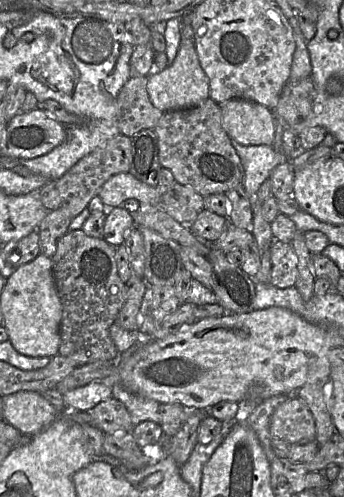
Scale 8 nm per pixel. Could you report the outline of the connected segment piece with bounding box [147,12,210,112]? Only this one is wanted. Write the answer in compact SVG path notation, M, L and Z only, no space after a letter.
M191 12L189 14L184 14L181 18L176 19L180 19L181 22L181 43L177 56L173 63L166 67L164 70L160 72L155 72L154 70L154 72L149 75L147 85L147 91L151 103L163 112L192 108L200 105L205 100L210 98L209 78L200 65L199 57L197 55L196 46L194 43L194 33L191 25Z

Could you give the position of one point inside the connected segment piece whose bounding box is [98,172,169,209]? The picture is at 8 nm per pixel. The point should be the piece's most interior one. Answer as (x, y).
(115, 191)

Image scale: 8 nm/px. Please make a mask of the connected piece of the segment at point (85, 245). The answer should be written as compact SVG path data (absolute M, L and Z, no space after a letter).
M79 229L67 232L58 240L57 250L51 258L53 276L62 303L58 355L71 359L78 365L99 360L112 360L120 355L110 336L110 327L126 302L126 286L118 274L116 248L104 238L88 236L82 229Z

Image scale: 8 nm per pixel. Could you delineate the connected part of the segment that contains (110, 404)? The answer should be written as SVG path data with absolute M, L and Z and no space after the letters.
M113 396L88 411L93 423L105 434L132 431L134 425L125 405Z

